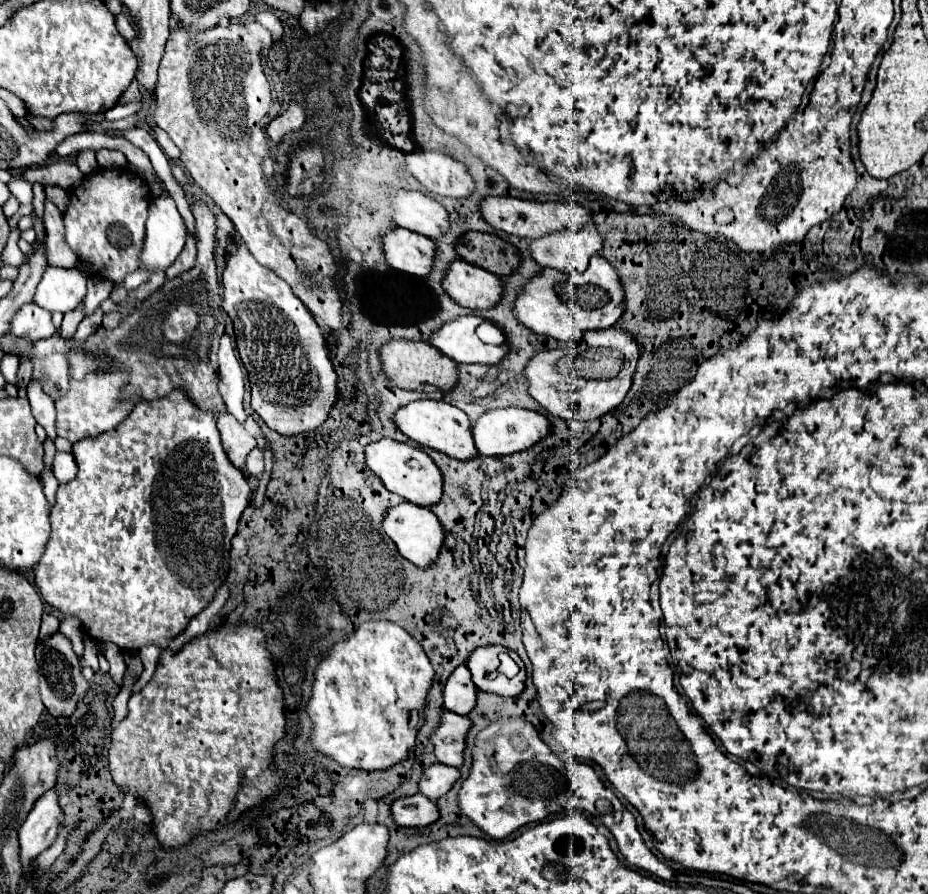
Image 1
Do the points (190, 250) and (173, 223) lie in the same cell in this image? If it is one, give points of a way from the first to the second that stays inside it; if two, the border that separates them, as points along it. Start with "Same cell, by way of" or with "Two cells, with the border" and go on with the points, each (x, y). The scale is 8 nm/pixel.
Two cells, with the border (165, 272), (183, 251), (187, 230)

